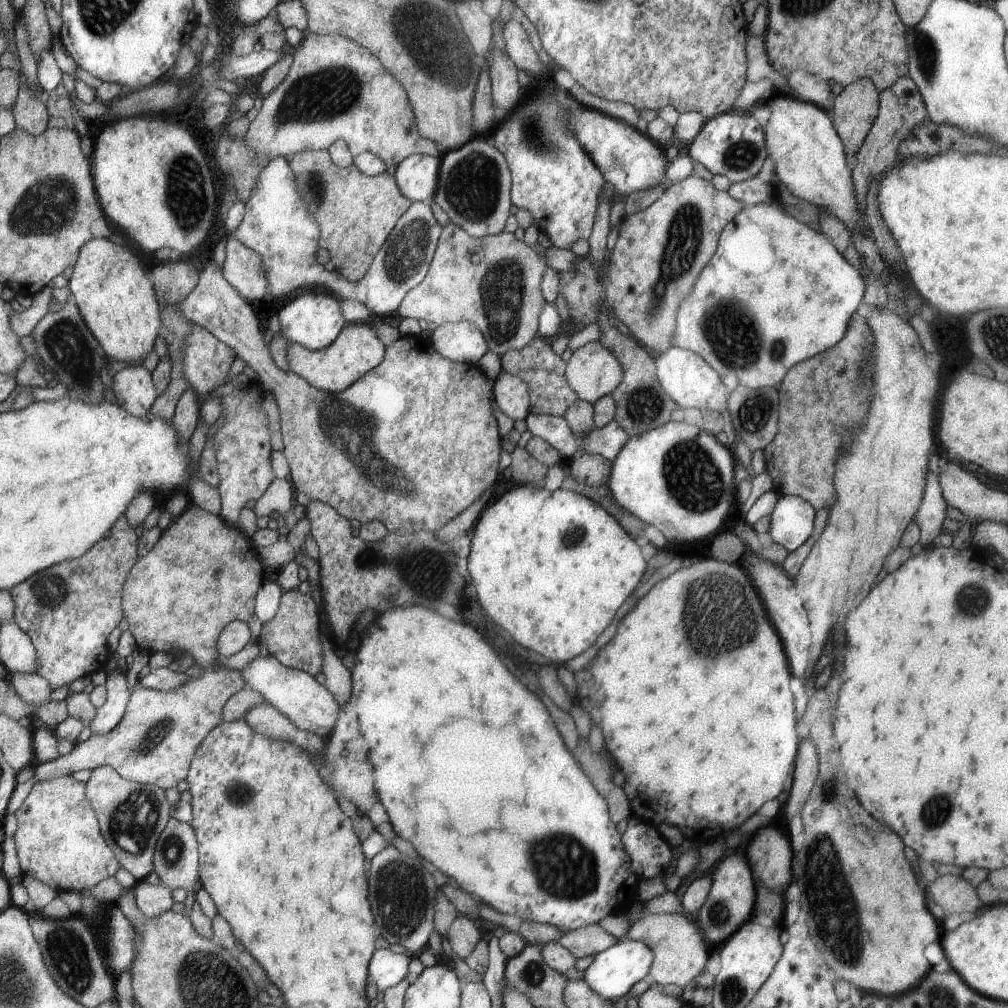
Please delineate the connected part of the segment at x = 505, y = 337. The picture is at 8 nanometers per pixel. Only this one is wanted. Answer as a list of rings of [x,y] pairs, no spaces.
[[[449,221],[442,227],[437,250],[430,260],[429,274],[407,292],[399,303],[397,314],[403,319],[425,320],[437,326],[441,323],[472,322],[481,331],[487,348],[496,355],[505,355],[507,351],[525,347],[537,334],[538,316],[545,304],[541,282],[546,268],[546,262],[534,249],[515,239],[513,233],[475,237]]]

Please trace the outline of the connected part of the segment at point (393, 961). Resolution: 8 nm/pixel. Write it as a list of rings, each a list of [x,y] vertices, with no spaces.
[[[388,948],[376,950],[369,962],[367,982],[384,991],[406,975],[410,959],[408,953],[396,954]]]

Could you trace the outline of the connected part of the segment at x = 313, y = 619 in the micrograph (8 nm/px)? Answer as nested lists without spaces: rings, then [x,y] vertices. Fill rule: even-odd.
[[[303,587],[284,591],[279,596],[278,613],[264,624],[259,641],[266,645],[269,654],[275,655],[284,665],[317,676],[323,670],[320,610],[317,593],[308,592]]]

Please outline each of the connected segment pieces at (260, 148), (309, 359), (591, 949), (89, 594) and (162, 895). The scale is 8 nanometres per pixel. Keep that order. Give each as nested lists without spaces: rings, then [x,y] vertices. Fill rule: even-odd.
[[[308,31],[301,46],[297,47],[293,66],[285,80],[268,97],[262,99],[262,108],[250,123],[244,138],[257,157],[267,157],[267,163],[277,157],[298,152],[327,150],[336,140],[344,140],[353,155],[374,153],[387,166],[396,166],[415,153],[437,158],[442,156],[432,140],[424,139],[418,133],[412,104],[402,84],[366,48],[341,35],[320,35]]]
[[[365,322],[347,323],[338,338],[321,350],[314,351],[299,343],[287,344],[289,370],[328,393],[338,393],[361,379],[367,371],[382,362],[384,354],[385,346],[377,338],[376,329]]]
[[[595,923],[586,927],[569,929],[565,932],[565,937],[561,941],[565,948],[573,953],[578,959],[582,956],[594,956],[598,952],[613,946],[617,940],[612,934],[609,934],[601,925]]]
[[[125,514],[115,523],[110,534],[83,556],[36,572],[31,578],[11,589],[16,602],[16,621],[31,637],[38,652],[37,673],[50,682],[53,690],[65,684],[73,684],[81,676],[89,676],[97,670],[104,670],[108,664],[113,652],[109,649],[107,638],[126,617],[123,610],[124,588],[131,569],[140,558],[137,548],[139,548],[137,532]]]
[[[141,880],[133,889],[139,908],[148,917],[153,918],[162,915],[165,911],[171,911],[175,904],[173,889],[167,885],[153,885]]]

